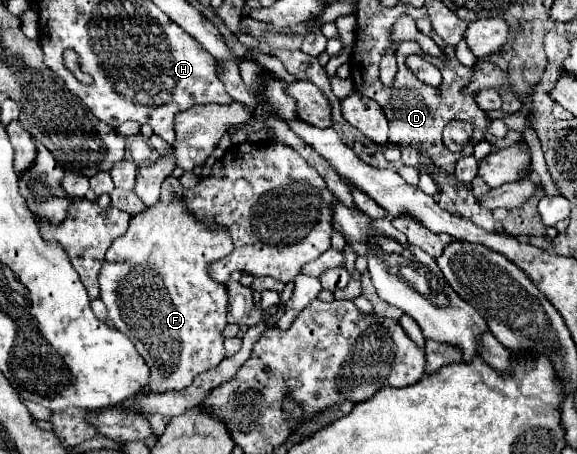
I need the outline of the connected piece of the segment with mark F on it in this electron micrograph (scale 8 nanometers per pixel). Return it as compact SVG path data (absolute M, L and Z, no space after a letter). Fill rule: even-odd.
M182 199L170 203L158 201L130 221L124 237L118 237L106 251L100 269L100 299L108 307L108 319L124 333L150 367L150 381L142 395L166 393L166 389L184 389L196 375L216 367L224 359L222 329L226 327L228 291L222 283L208 277L208 265L232 251L232 239L226 229L208 231L206 225L190 215Z

